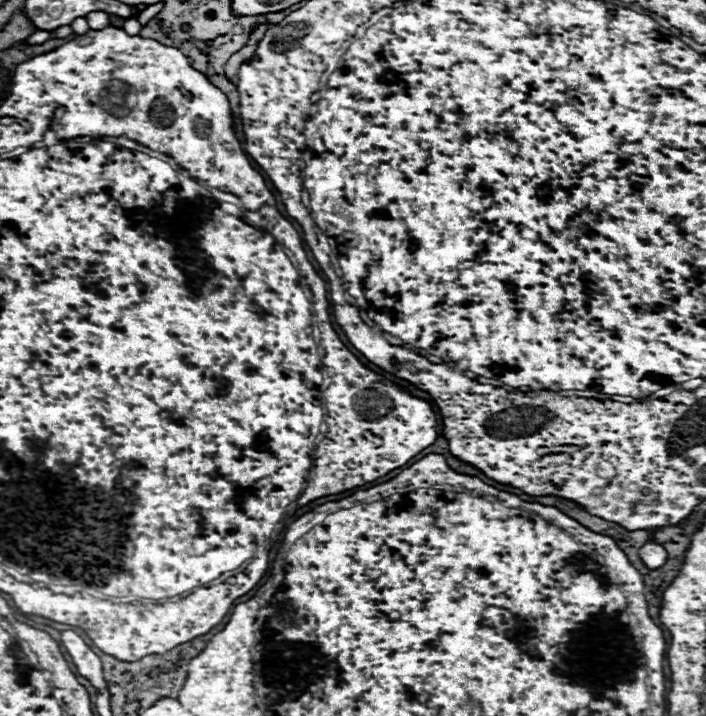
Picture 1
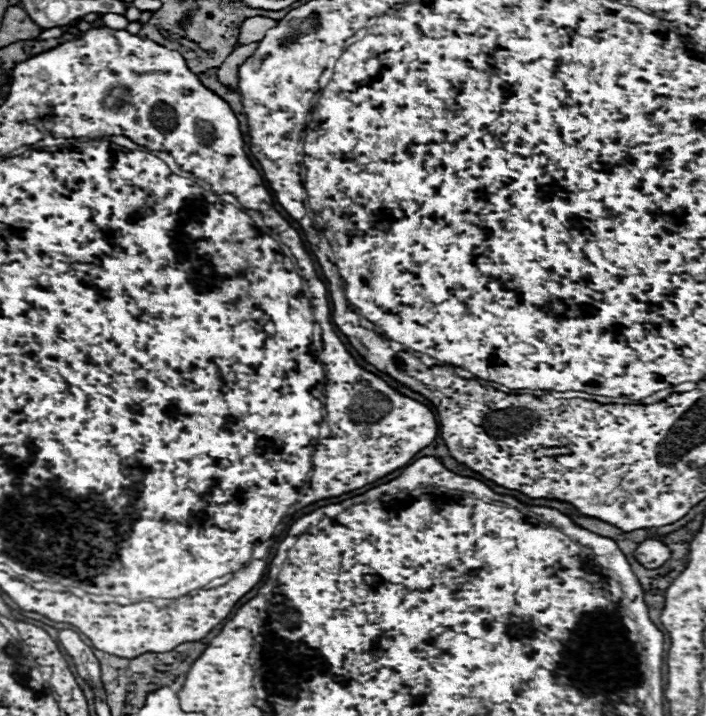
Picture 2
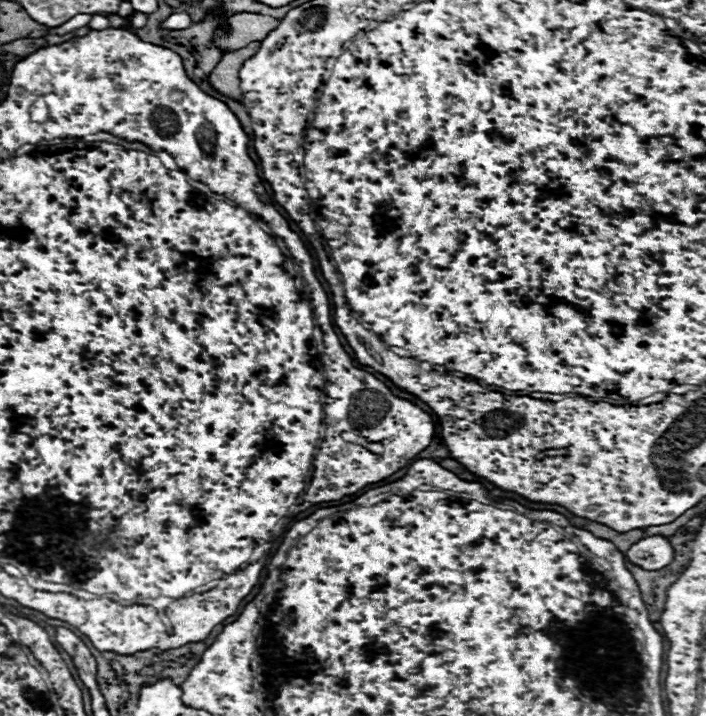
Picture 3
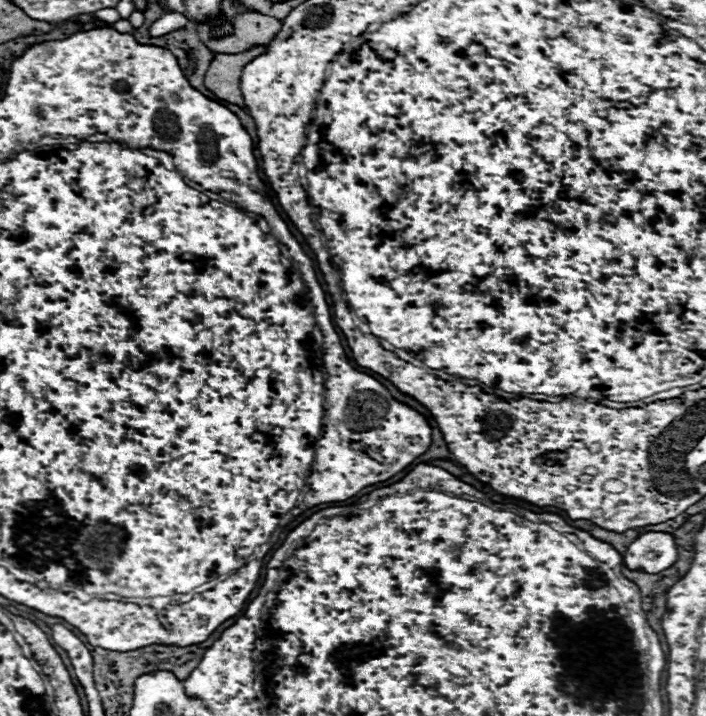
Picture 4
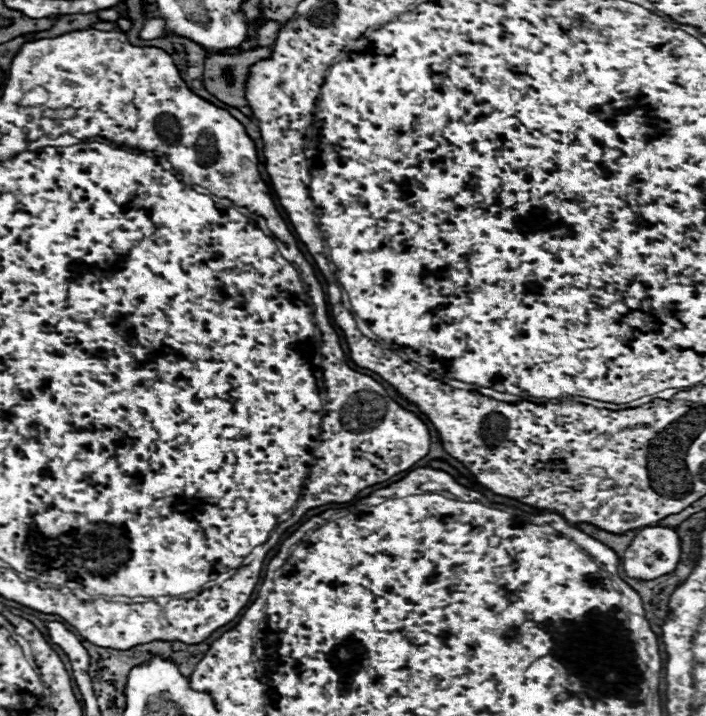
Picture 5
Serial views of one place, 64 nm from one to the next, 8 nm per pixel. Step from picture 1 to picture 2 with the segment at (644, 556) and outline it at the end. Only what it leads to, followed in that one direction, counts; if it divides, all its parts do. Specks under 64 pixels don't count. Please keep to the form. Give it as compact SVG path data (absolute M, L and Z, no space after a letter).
M644 540L644 544L636 548L634 556L644 568L660 568L670 560L670 550L660 540Z

